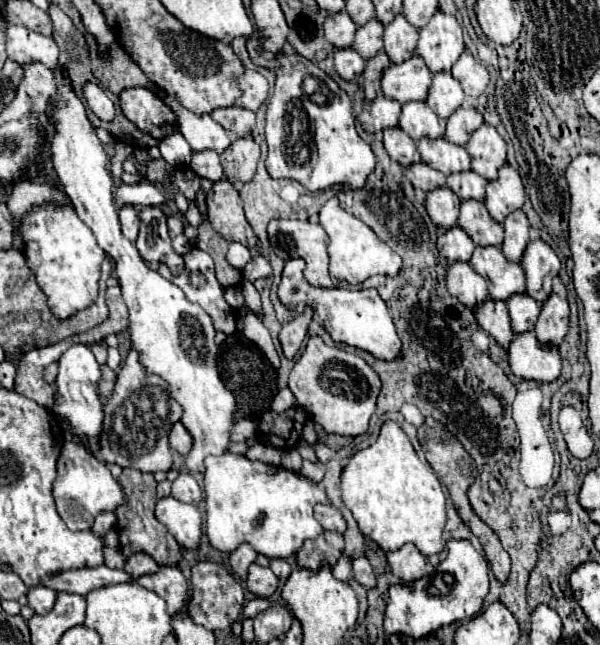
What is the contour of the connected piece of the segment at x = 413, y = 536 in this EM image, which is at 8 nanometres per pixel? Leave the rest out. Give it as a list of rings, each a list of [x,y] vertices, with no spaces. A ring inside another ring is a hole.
[[[385,422],[381,426],[381,434],[377,442],[365,450],[359,450],[349,460],[349,464],[341,474],[341,494],[345,506],[351,510],[353,518],[357,520],[361,534],[377,542],[385,552],[401,548],[407,542],[413,542],[423,556],[439,554],[443,550],[445,544],[441,540],[441,532],[445,526],[445,496],[441,484],[433,468],[417,456],[415,448],[411,446],[405,432],[399,428],[399,424]]]

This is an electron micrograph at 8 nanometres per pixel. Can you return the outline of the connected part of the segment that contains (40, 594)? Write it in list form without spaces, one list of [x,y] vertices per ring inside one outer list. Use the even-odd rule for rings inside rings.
[[[47,586],[29,588],[29,592],[27,592],[29,606],[35,610],[35,614],[47,614],[55,604],[55,596],[57,596],[57,592]]]

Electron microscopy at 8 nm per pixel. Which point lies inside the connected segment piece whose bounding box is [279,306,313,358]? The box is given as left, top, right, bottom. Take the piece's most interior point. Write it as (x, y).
(292, 335)

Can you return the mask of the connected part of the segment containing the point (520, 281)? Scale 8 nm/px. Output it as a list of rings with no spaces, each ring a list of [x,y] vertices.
[[[487,246],[475,248],[471,258],[471,268],[489,280],[489,296],[491,300],[507,300],[513,294],[525,292],[525,272],[521,264],[509,262],[501,248]]]

